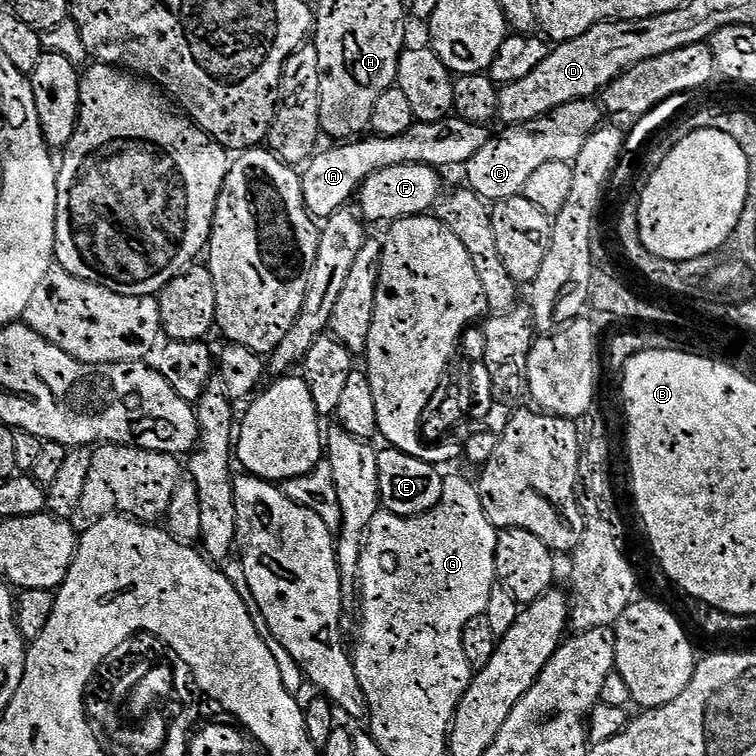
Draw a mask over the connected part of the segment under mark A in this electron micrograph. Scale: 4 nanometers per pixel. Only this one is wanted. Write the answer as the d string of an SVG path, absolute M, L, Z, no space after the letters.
M449 118L447 120L439 120L433 124L414 123L410 126L410 130L406 130L406 134L398 134L397 136L385 136L383 138L371 138L372 140L364 140L368 138L360 138L355 142L340 142L336 148L328 148L317 151L316 155L308 161L303 169L304 177L300 180L300 192L304 195L304 204L308 207L307 215L312 218L327 218L335 212L339 212L341 208L349 203L348 199L355 197L363 188L364 183L373 176L378 170L386 170L390 166L402 166L403 164L425 164L437 170L445 170L444 168L452 168L455 164L460 166L467 165L470 158L474 158L478 154L478 150L482 150L482 146L486 146L490 139L489 129L482 124L474 122L466 122L459 118Z

